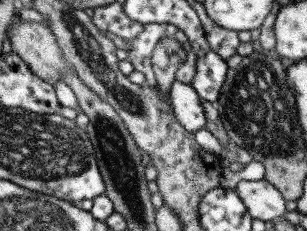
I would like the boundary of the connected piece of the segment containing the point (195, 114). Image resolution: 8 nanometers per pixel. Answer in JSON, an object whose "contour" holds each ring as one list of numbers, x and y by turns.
{"contour":[[173,81,168,90,170,107,175,119,189,132,205,127,205,115,201,100,189,84]]}

